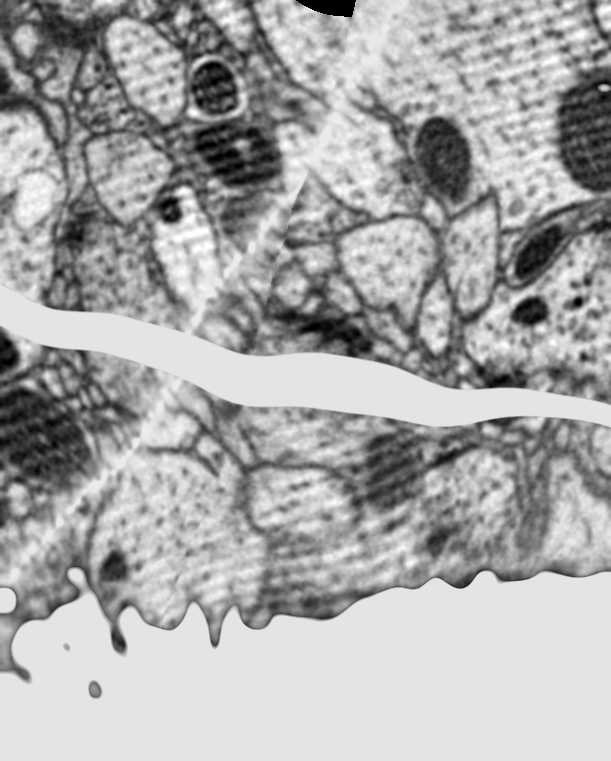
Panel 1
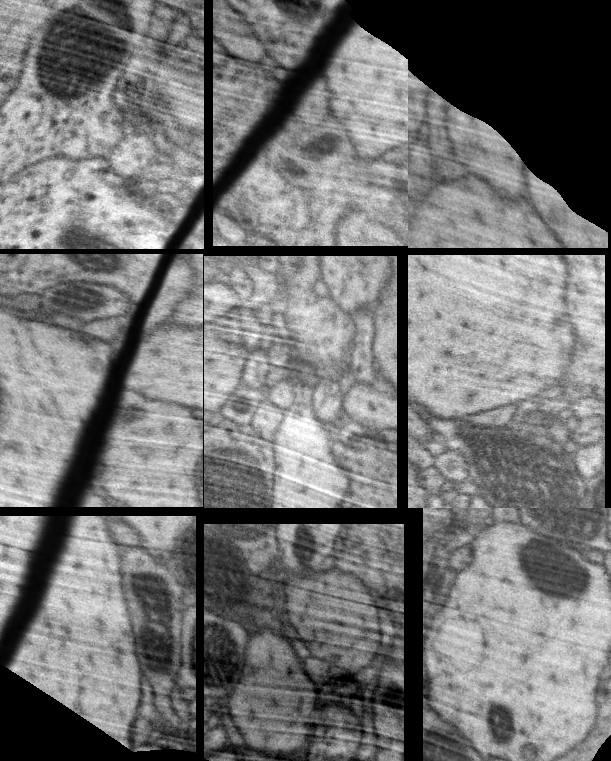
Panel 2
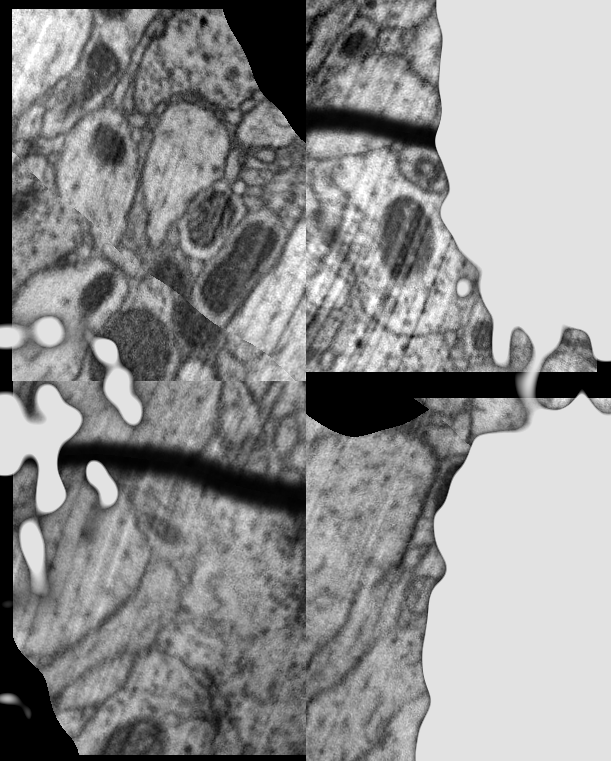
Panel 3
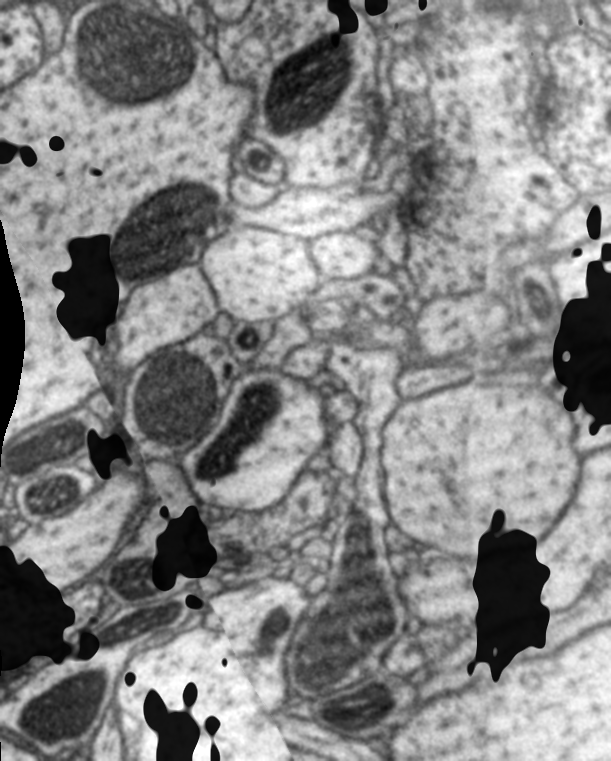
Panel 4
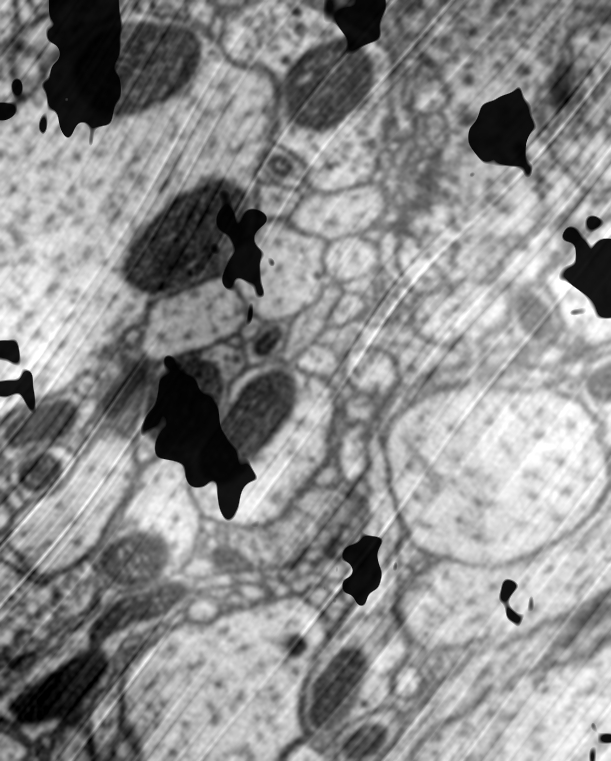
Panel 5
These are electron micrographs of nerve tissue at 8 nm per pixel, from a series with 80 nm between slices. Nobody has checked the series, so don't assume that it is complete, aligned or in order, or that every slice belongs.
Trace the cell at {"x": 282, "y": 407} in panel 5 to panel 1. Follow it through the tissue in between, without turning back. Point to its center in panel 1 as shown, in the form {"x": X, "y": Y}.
{"x": 180, "y": 234}

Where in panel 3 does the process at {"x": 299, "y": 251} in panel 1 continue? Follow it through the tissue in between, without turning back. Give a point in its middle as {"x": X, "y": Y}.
{"x": 356, "y": 42}

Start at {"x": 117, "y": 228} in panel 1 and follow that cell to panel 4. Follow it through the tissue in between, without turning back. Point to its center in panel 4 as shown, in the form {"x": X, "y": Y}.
{"x": 305, "y": 507}

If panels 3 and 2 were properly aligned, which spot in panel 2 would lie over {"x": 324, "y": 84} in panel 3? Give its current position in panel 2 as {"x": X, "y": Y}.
{"x": 247, "y": 361}

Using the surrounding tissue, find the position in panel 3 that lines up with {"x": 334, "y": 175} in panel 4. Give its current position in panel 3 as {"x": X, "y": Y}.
{"x": 336, "y": 176}

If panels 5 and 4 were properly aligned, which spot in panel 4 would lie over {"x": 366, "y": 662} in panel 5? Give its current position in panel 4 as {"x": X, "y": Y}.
{"x": 356, "y": 634}

